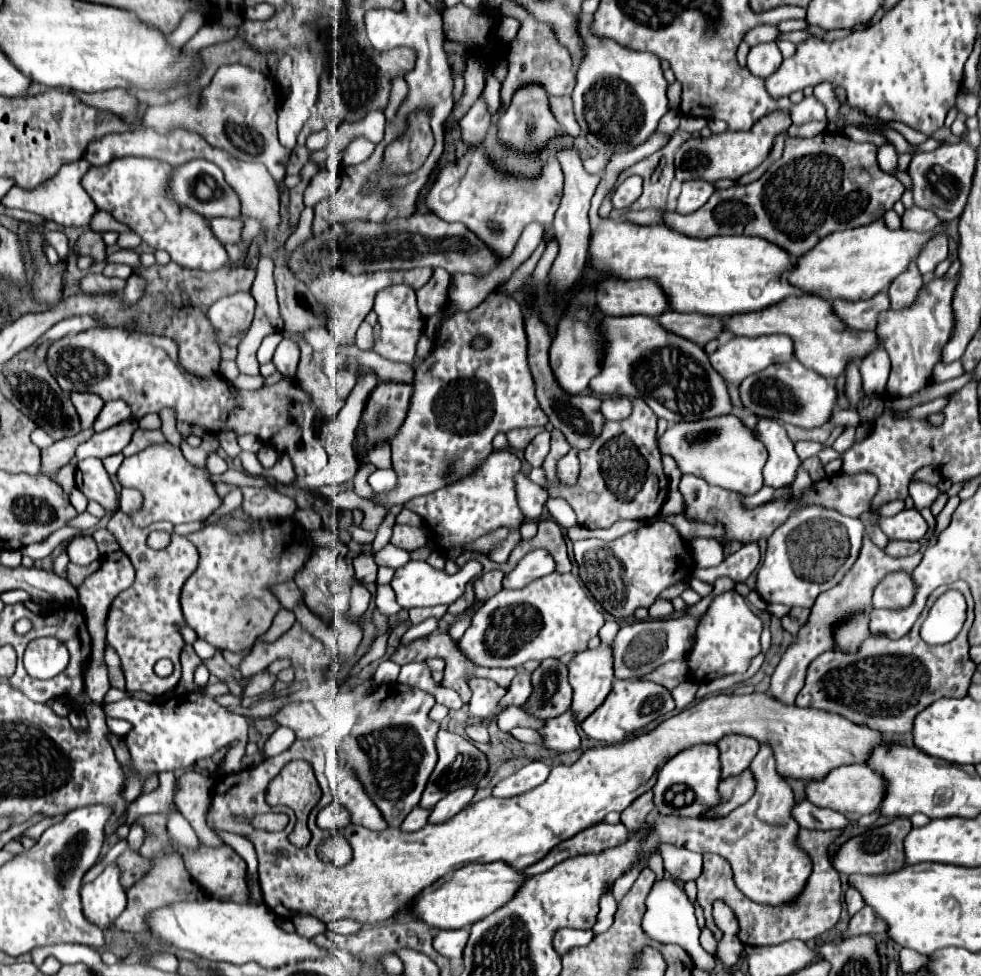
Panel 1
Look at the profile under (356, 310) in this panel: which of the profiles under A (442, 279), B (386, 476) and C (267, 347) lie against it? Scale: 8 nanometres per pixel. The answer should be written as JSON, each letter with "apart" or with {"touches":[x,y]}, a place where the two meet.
{"A":{"touches":[427,282]},"B":"apart","C":"apart"}

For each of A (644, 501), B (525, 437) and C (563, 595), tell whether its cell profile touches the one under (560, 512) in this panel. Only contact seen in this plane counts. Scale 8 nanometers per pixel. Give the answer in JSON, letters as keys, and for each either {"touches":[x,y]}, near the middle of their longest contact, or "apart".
{"A":{"touches":[569,505]},"B":"apart","C":"apart"}

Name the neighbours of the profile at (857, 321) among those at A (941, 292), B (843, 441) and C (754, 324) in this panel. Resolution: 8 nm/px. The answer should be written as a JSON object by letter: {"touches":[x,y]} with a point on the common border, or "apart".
{"A":{"touches":[879,316]},"B":"apart","C":{"touches":[846,323]}}

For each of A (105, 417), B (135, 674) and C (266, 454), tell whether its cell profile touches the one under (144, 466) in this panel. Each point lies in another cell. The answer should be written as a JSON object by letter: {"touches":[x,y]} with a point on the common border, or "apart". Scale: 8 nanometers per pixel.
{"A":"apart","B":{"touches":[150,523]},"C":"apart"}

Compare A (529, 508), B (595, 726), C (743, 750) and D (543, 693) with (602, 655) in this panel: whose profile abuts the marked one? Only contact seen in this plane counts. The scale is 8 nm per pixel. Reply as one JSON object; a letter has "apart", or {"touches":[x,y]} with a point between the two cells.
{"A":"apart","B":{"touches":[602,701]},"C":"apart","D":{"touches":[570,686]}}

